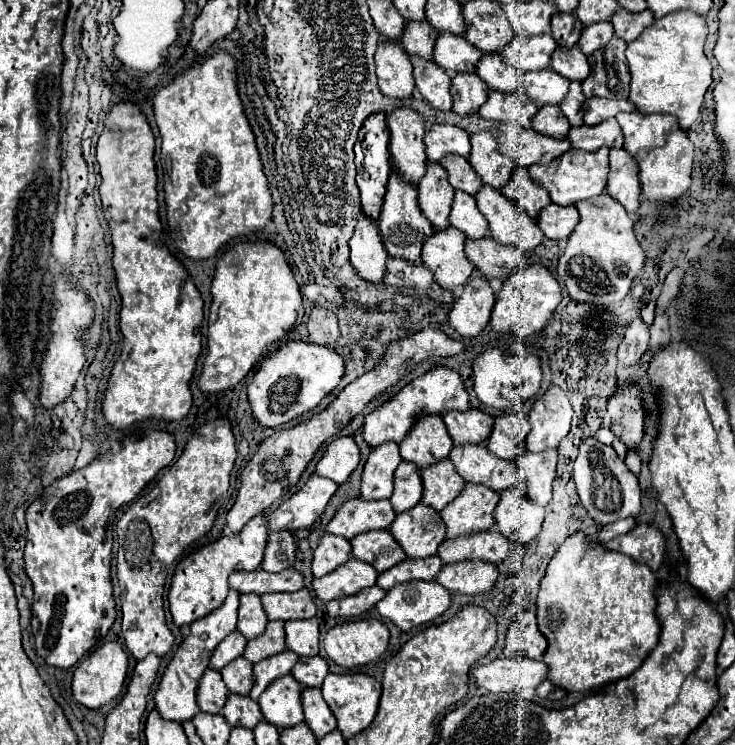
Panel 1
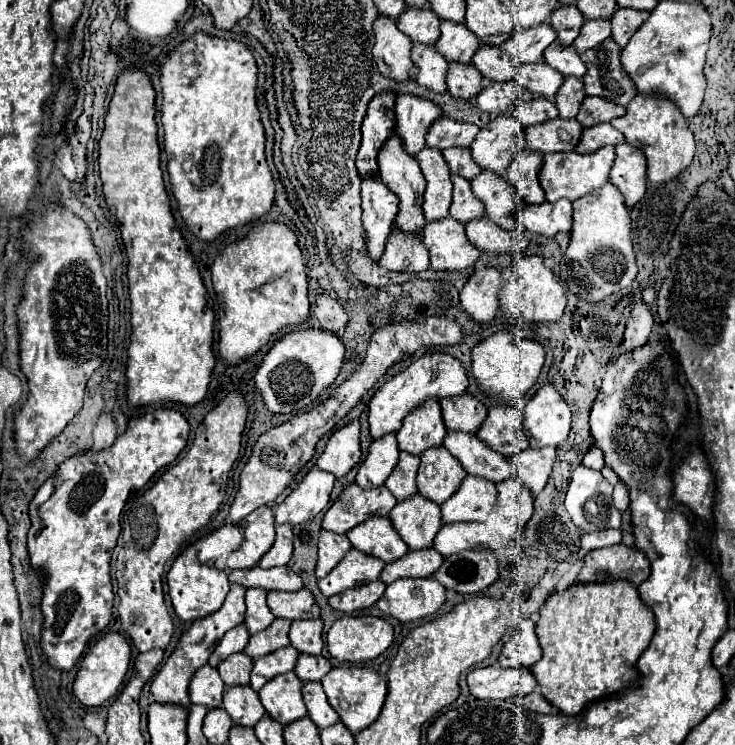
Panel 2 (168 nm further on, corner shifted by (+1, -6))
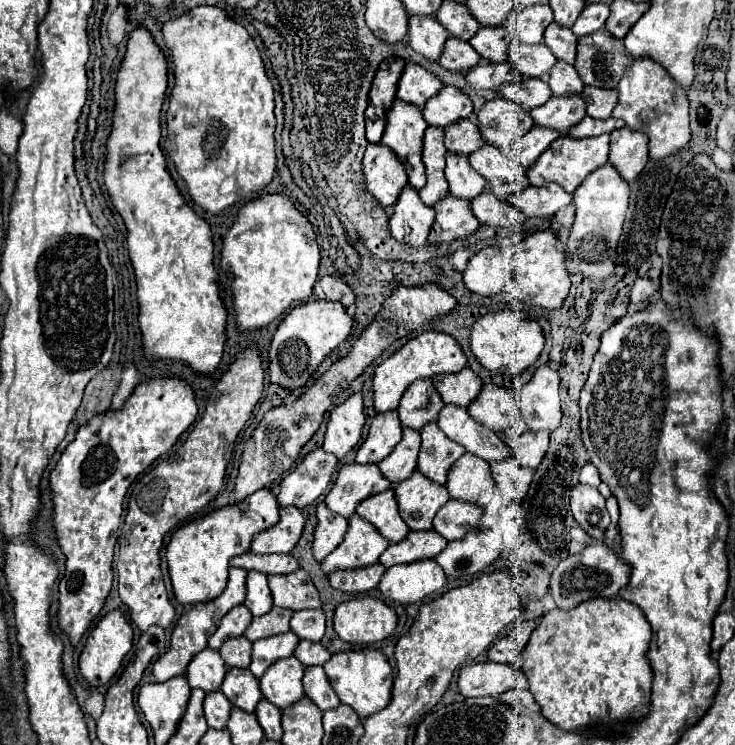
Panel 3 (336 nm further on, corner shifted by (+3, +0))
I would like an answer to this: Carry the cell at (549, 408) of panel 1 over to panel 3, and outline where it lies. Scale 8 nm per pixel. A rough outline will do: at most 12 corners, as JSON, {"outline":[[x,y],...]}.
{"outline":[[538,366],[520,390],[530,430],[556,430],[558,374]]}

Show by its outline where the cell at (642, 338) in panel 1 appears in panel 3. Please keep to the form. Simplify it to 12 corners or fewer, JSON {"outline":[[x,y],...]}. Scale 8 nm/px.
{"outline":[[648,276],[636,278],[630,304],[644,306],[654,294],[654,284]]}

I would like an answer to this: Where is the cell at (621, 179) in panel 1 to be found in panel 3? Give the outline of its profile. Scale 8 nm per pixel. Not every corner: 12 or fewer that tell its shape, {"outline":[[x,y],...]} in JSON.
{"outline":[[610,134],[610,162],[626,182],[648,162],[648,136]]}

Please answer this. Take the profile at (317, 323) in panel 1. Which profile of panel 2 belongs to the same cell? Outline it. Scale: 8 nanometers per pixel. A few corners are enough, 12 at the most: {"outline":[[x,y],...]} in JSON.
{"outline":[[318,296],[314,316],[322,330],[338,334],[348,316],[334,298]]}

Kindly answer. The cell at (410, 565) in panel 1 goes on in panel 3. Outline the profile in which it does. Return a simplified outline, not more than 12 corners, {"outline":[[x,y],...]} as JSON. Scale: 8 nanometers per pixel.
{"outline":[[410,530],[390,544],[380,562],[386,568],[436,558],[448,540],[436,530]]}

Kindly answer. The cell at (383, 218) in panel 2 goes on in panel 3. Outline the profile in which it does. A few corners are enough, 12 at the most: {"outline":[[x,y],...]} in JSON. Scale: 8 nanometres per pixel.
{"outline":[[368,144],[364,176],[380,206],[408,182],[388,146]]}

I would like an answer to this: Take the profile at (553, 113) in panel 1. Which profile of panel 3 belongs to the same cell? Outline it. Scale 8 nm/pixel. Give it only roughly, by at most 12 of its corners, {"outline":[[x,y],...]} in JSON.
{"outline":[[542,78],[500,86],[500,96],[526,110],[542,106],[552,94]]}

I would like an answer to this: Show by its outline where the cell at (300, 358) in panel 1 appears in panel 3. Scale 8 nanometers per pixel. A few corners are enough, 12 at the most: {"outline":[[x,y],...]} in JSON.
{"outline":[[342,302],[288,312],[270,346],[270,382],[304,386],[354,326]]}

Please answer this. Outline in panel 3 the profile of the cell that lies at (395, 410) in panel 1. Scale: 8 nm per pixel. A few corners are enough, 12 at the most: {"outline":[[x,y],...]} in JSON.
{"outline":[[436,330],[374,368],[376,412],[396,410],[418,378],[460,372],[458,342]]}

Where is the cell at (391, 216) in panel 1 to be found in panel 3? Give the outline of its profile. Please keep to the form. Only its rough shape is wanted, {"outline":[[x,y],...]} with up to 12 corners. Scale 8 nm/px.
{"outline":[[394,100],[382,144],[408,172],[408,184],[426,184],[422,108]]}

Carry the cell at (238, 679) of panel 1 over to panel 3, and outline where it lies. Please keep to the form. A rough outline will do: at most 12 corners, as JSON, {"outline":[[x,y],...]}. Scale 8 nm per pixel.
{"outline":[[228,638],[220,648],[224,662],[234,668],[250,666],[252,642]]}

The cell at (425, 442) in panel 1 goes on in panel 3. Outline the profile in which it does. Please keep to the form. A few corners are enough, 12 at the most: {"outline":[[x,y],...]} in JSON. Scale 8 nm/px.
{"outline":[[416,380],[400,400],[404,428],[438,420],[444,402],[432,380]]}

